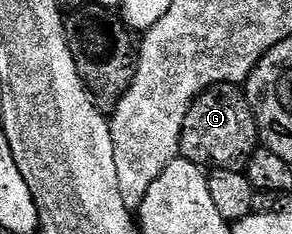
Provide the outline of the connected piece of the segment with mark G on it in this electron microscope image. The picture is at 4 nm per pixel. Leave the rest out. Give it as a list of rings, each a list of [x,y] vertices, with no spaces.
[[[220,84],[217,88],[208,88],[192,102],[183,127],[182,159],[207,170],[235,168],[246,165],[260,144],[259,127],[242,87]]]

